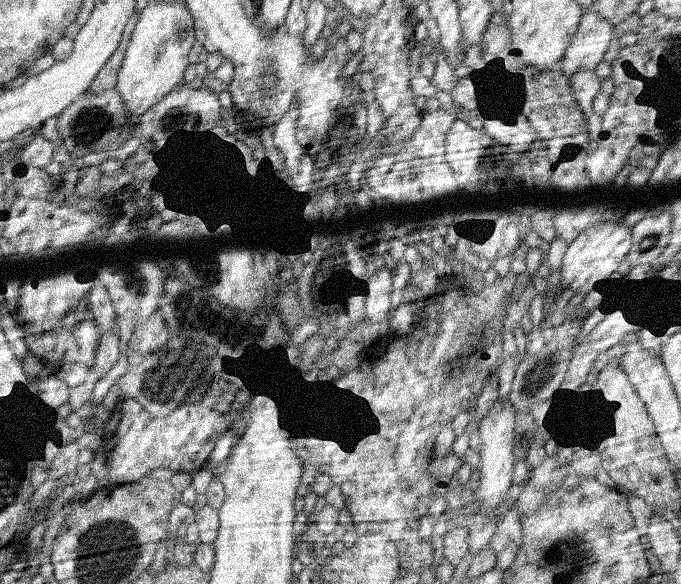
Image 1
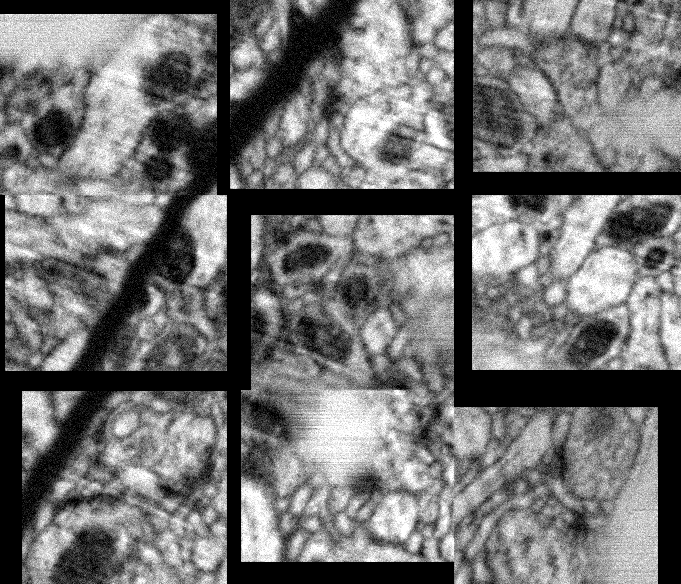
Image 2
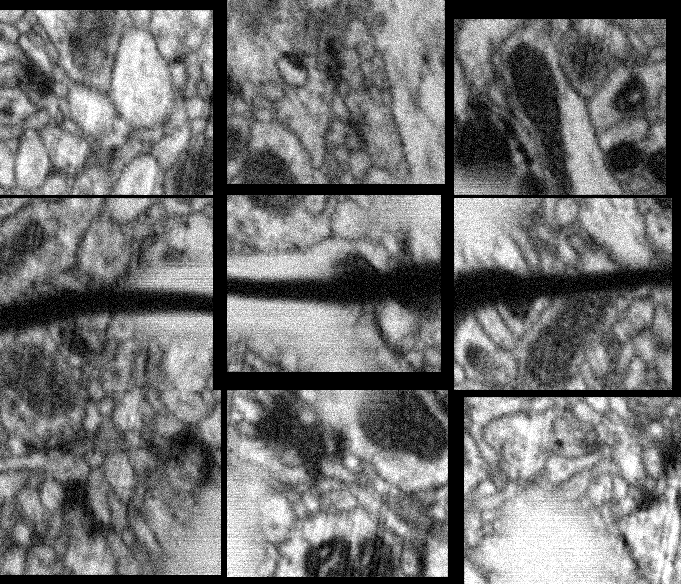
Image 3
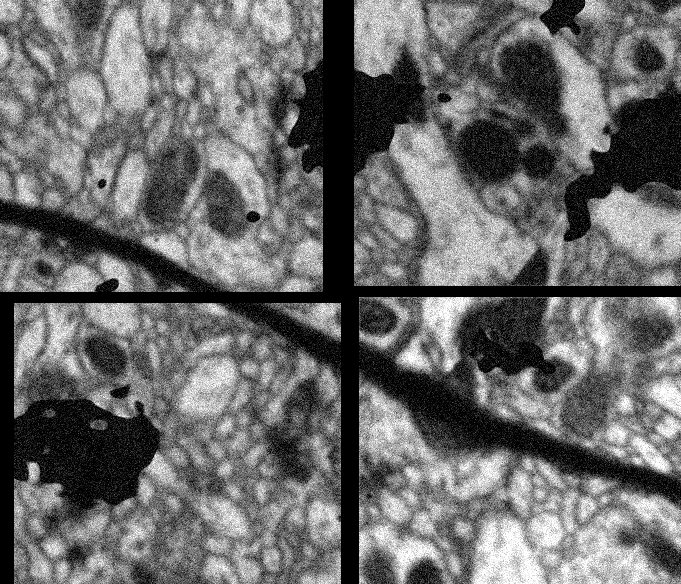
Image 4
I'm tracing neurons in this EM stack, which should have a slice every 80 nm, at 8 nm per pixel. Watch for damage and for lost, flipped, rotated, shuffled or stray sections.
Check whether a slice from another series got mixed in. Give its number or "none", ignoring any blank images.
none

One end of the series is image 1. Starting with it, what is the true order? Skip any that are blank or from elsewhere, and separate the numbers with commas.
1, 2, 4, 3

